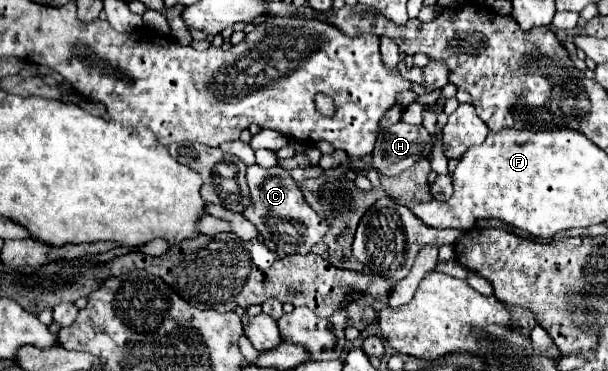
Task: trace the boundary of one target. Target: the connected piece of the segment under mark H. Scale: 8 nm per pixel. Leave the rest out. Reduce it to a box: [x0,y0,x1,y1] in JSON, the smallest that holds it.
[371,122,433,176]

